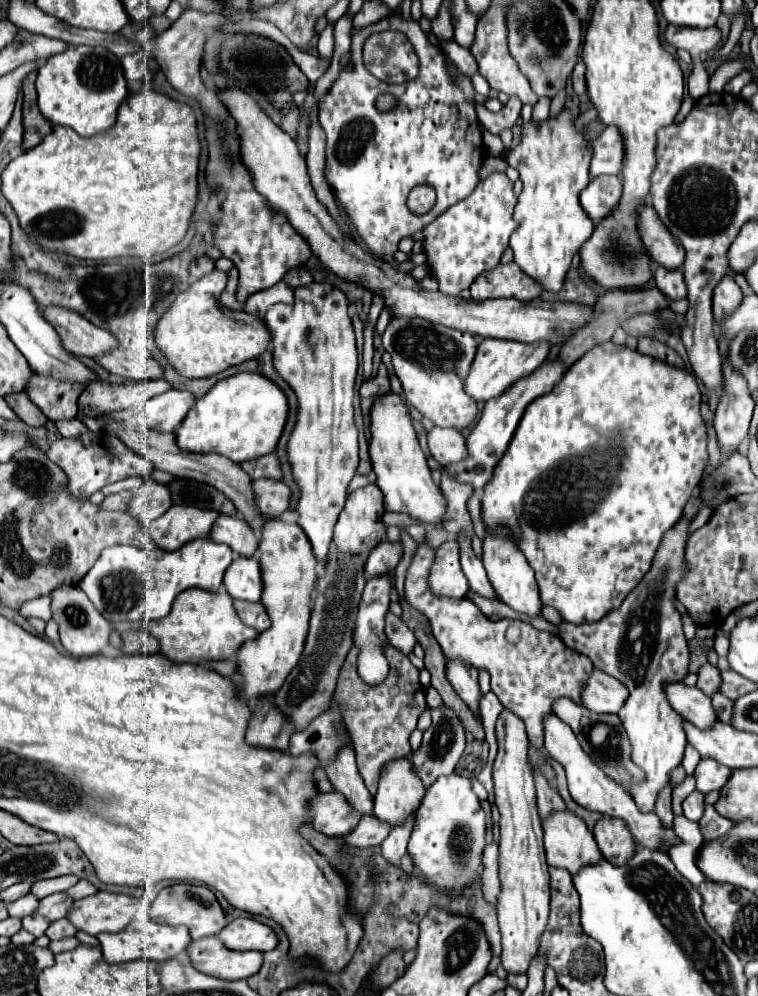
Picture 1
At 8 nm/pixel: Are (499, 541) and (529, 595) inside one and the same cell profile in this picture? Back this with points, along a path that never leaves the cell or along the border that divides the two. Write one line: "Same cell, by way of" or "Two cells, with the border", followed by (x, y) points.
Same cell, by way of (514, 558)

